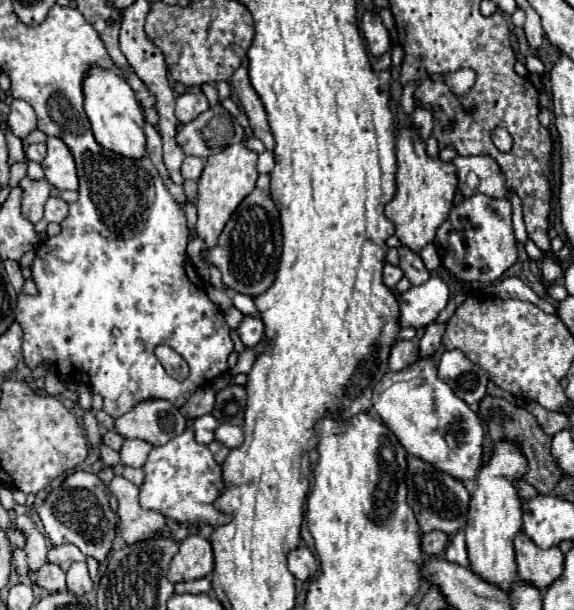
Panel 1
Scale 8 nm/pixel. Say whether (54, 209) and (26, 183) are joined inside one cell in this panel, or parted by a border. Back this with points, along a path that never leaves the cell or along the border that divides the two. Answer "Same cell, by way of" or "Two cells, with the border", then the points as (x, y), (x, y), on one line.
Two cells, with the border (34, 224), (39, 223), (43, 219), (44, 205), (46, 204), (48, 197), (50, 197), (50, 195), (55, 192)

